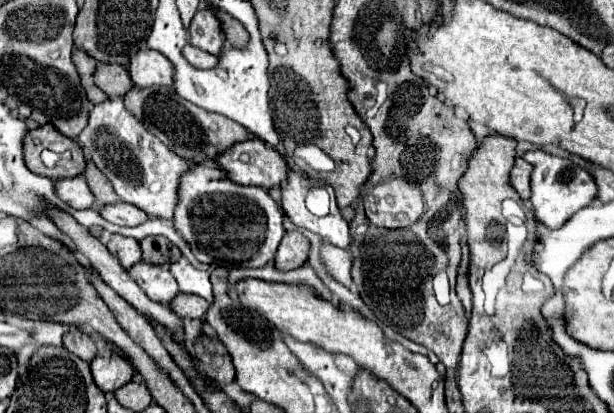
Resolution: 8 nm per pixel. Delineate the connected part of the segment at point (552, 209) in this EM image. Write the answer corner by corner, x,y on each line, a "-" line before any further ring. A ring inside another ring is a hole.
543,150
535,152
525,152
523,160
531,162
533,172
531,172
531,210
535,214
535,220
545,224
547,228
561,228
573,212
585,208
591,204
597,196
597,186
595,180
587,170
581,166
573,164
569,158
559,158
553,154
547,154

